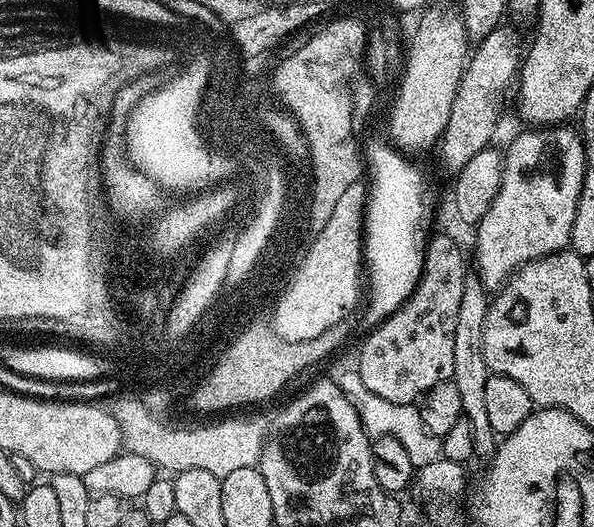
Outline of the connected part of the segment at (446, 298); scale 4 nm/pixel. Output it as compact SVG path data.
M438 231L430 234L423 255L423 270L415 290L395 313L388 315L367 333L368 337L359 349L357 371L361 375L361 383L365 383L373 395L389 399L389 403L415 405L437 383L449 380L453 375L453 335L457 335L457 311L461 308L461 294L465 288L465 279L469 276L469 261L463 258L463 249L457 238Z

